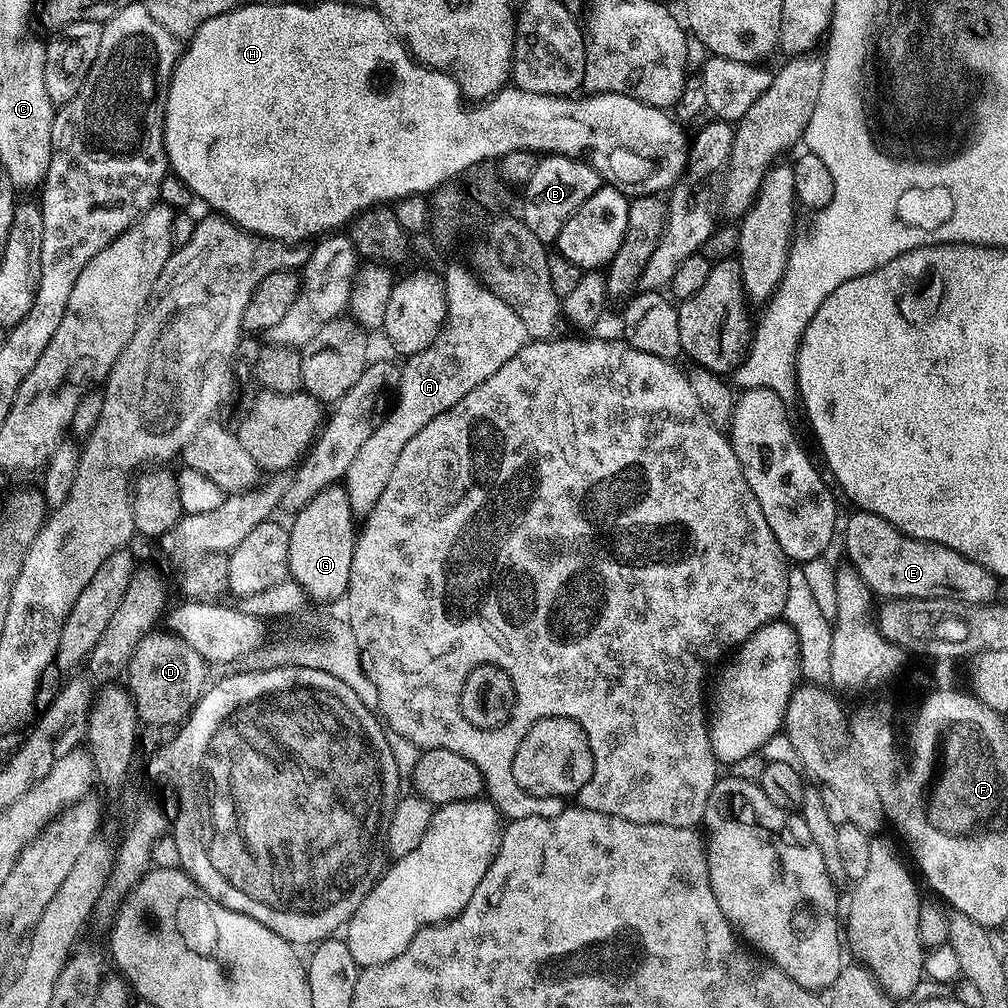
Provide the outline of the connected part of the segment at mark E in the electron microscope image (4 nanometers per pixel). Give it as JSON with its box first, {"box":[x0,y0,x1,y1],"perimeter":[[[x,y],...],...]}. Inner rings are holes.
{"box":[842,510,998,604],"perimeter":[[[856,510],[853,513],[842,524],[846,560],[877,597],[898,600],[946,598],[967,604],[987,604],[997,599],[998,576],[986,566],[958,554],[958,550],[910,538],[873,512]]]}

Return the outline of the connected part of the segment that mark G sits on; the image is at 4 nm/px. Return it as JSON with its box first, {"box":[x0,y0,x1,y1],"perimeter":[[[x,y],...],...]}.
{"box":[288,486,358,604],"perimeter":[[[333,486],[322,490],[299,512],[291,517],[290,558],[288,574],[309,601],[332,604],[345,599],[350,582],[350,562],[354,558],[354,546],[358,530],[352,526],[354,518],[349,510],[343,487]]]}

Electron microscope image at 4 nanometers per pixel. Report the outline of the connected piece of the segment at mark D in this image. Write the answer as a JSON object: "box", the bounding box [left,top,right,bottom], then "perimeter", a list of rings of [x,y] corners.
{"box":[126,630,209,725],"perimeter":[[[167,630],[146,633],[134,646],[134,654],[126,669],[126,687],[132,695],[137,717],[148,724],[179,725],[206,691],[209,683],[207,668],[198,650],[191,648],[182,638]]]}

